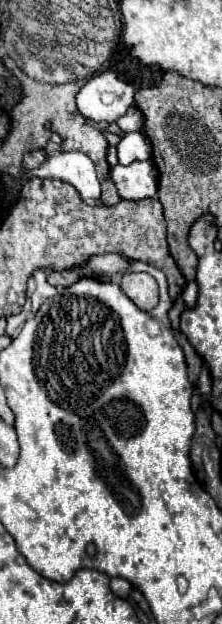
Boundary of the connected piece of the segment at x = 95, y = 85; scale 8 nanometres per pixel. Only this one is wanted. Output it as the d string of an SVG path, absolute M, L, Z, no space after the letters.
M113 71L91 77L77 93L77 109L91 121L117 121L133 105L133 87Z

